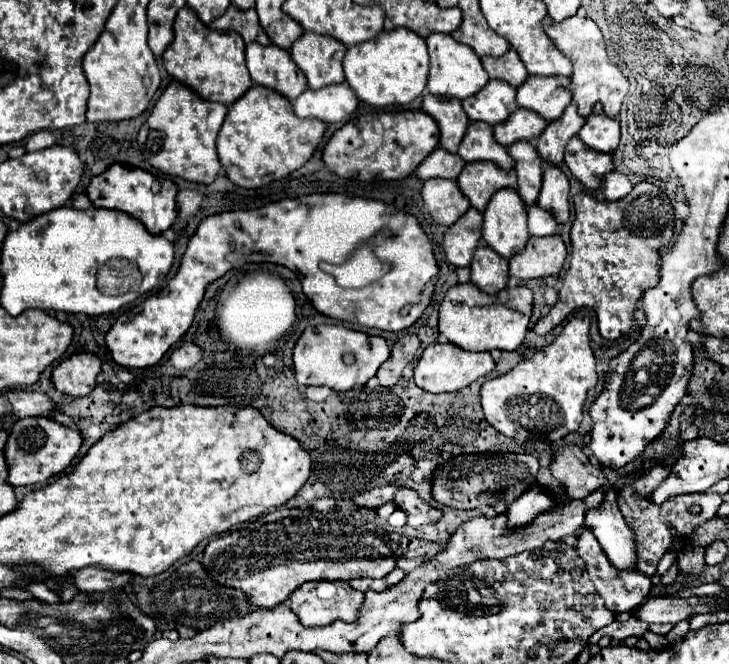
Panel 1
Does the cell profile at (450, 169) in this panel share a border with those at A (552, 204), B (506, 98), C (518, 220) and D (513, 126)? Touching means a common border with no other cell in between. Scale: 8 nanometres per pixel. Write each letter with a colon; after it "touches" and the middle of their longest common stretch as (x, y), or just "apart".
A: apart
B: apart
C: apart
D: apart

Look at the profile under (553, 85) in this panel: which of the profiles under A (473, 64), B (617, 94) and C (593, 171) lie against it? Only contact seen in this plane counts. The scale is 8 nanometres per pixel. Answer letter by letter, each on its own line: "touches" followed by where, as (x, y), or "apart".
A: apart
B: touches (570, 89)
C: apart

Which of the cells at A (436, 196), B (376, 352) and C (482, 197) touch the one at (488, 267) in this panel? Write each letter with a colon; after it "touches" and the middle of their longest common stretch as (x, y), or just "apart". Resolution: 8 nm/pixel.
A: apart
B: apart
C: apart

